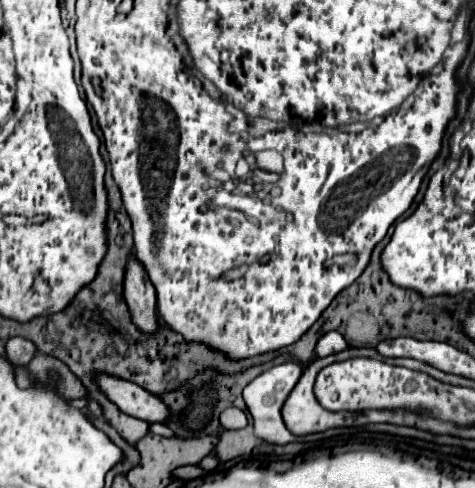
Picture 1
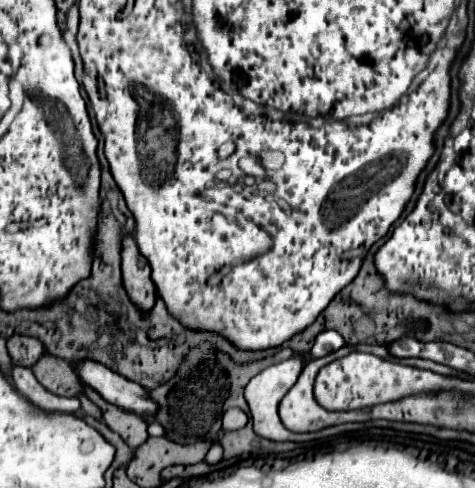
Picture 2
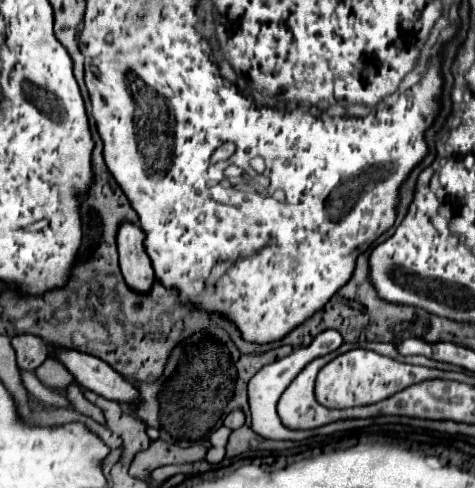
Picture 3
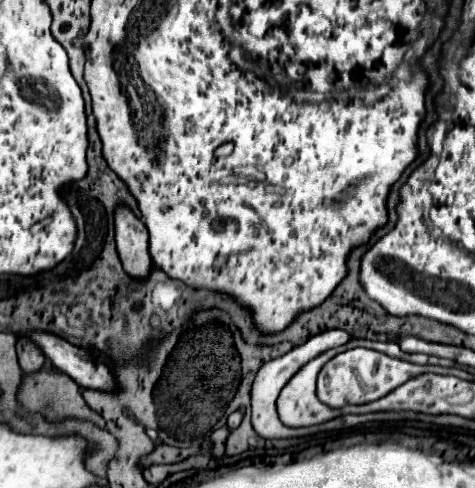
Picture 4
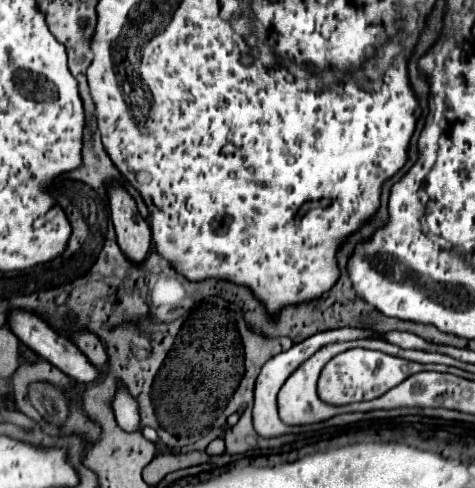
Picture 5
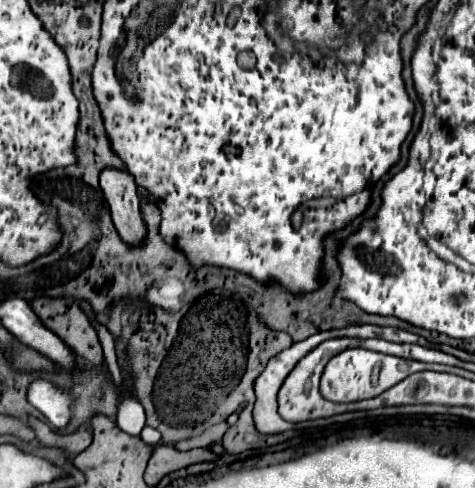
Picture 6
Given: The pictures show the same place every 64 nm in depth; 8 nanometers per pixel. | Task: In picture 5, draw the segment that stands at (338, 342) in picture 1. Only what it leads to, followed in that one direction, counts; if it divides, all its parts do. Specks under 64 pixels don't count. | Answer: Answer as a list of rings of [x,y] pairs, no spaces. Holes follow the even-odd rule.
[[[339,328],[328,330],[328,332],[318,332],[316,336],[310,336],[308,340],[304,340],[304,342],[300,342],[300,344],[294,344],[290,350],[280,352],[280,354],[274,356],[272,360],[268,360],[268,364],[264,364],[264,368],[262,368],[262,372],[260,372],[258,380],[256,380],[256,390],[254,390],[254,398],[256,398],[256,400],[254,400],[254,412],[252,412],[252,416],[254,416],[254,428],[256,428],[256,432],[258,432],[260,436],[264,436],[264,438],[272,438],[272,436],[282,436],[282,434],[288,434],[288,432],[296,432],[296,428],[284,424],[284,422],[278,418],[278,408],[276,408],[276,394],[278,394],[278,390],[282,388],[282,384],[286,382],[286,378],[288,378],[312,352],[320,350],[322,346],[326,346],[326,344],[330,344],[330,342],[351,341],[354,340],[354,338],[376,338],[376,334],[370,332],[370,330],[360,330],[360,328]]]

